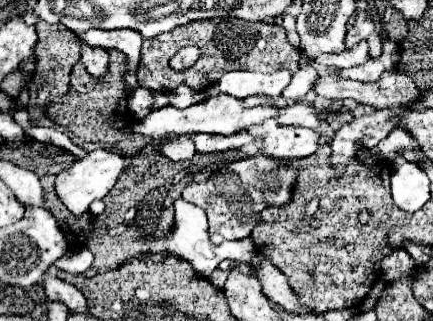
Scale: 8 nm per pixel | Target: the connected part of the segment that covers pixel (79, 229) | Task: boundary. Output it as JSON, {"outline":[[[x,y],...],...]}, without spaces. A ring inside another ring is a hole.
{"outline":[[[45,175],[41,177],[41,185],[45,191],[45,209],[53,213],[53,217],[59,223],[59,229],[63,231],[67,243],[69,243],[69,251],[81,251],[87,243],[89,237],[89,229],[93,229],[93,221],[95,215],[93,213],[85,213],[81,217],[75,217],[71,211],[67,211],[67,207],[61,203],[61,199],[57,199],[57,193],[53,193],[53,183],[55,183],[57,175]]]}

